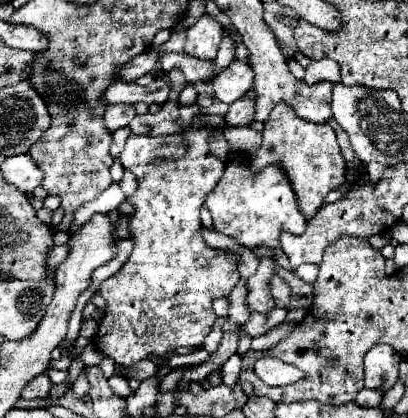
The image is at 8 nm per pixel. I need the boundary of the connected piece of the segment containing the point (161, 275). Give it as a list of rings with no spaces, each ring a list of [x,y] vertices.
[[[189,128],[183,136],[171,134],[157,138],[131,134],[119,160],[129,172],[137,176],[139,182],[137,192],[127,198],[127,202],[135,208],[129,222],[133,252],[121,266],[121,270],[99,286],[99,294],[105,298],[107,305],[93,342],[105,356],[129,368],[153,354],[167,356],[179,346],[201,346],[217,320],[211,308],[213,300],[229,296],[229,292],[239,282],[239,272],[237,258],[233,258],[233,254],[213,250],[201,238],[199,210],[205,204],[207,192],[213,190],[213,186],[225,172],[225,164],[209,152],[207,130]]]

